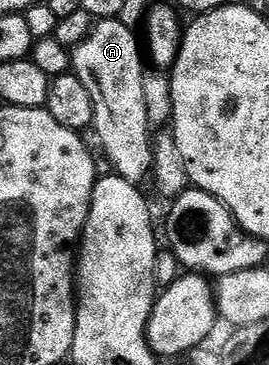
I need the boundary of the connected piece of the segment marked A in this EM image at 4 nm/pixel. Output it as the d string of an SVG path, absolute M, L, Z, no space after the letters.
M101 16L93 22L88 34L72 47L71 70L83 80L91 92L92 129L109 157L118 178L141 184L153 169L153 144L147 102L143 96L143 80L147 69L141 63L141 46L130 27L117 16Z

